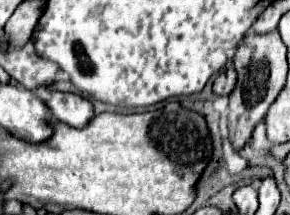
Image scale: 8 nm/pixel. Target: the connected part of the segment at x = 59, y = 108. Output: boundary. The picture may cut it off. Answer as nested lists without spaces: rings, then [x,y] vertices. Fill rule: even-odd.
[[[52,92],[52,98],[46,102],[52,116],[72,128],[84,128],[86,122],[94,118],[94,106],[88,98],[80,94]]]

